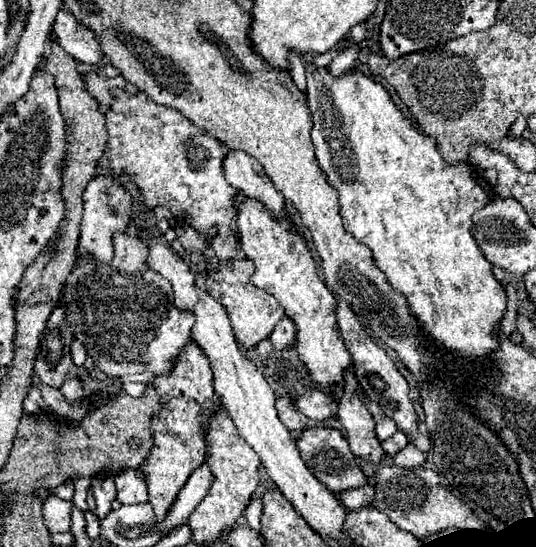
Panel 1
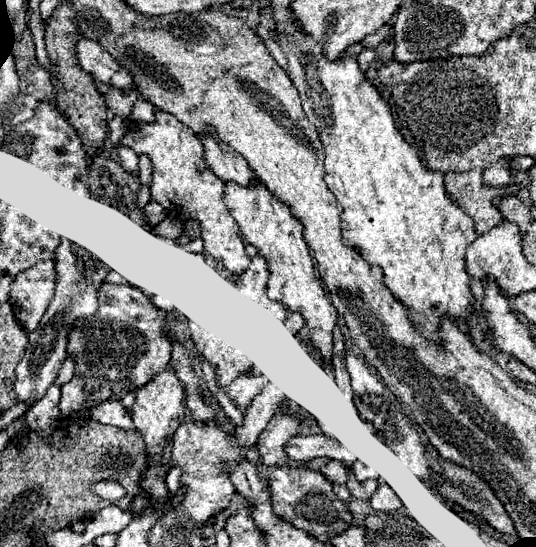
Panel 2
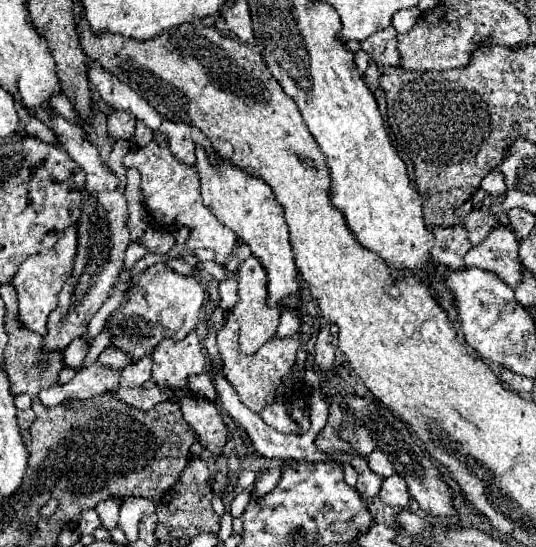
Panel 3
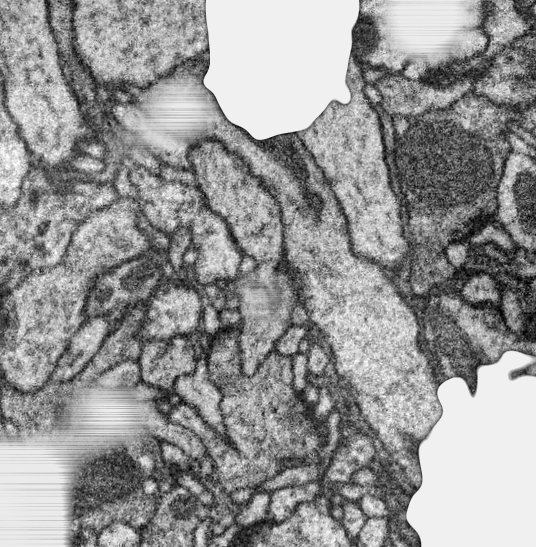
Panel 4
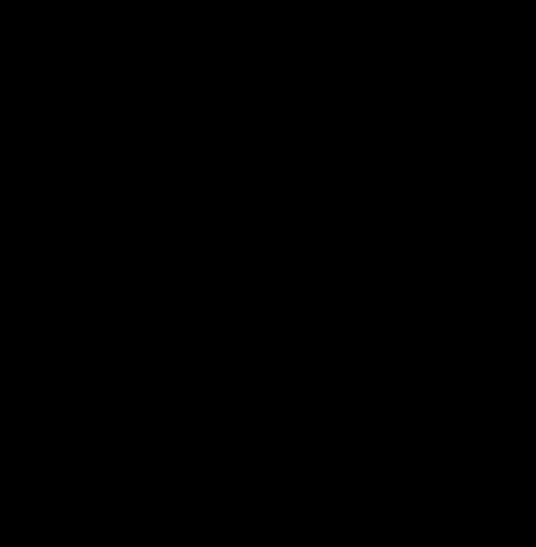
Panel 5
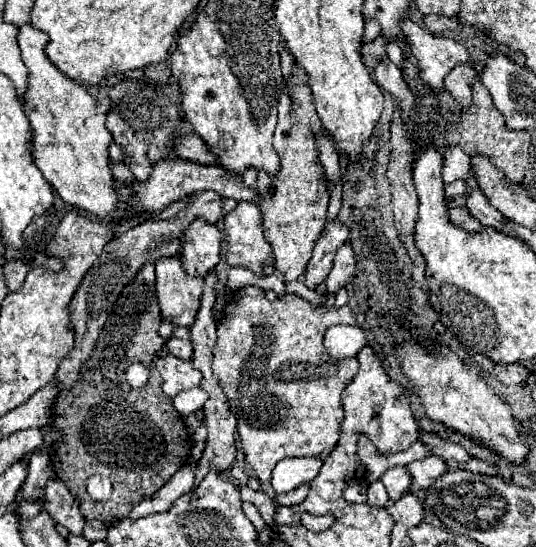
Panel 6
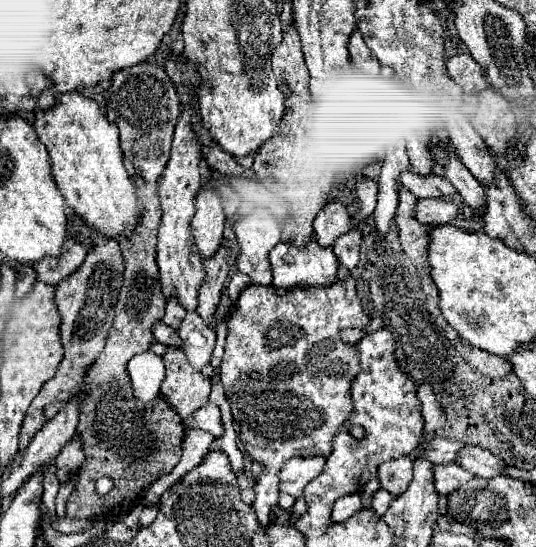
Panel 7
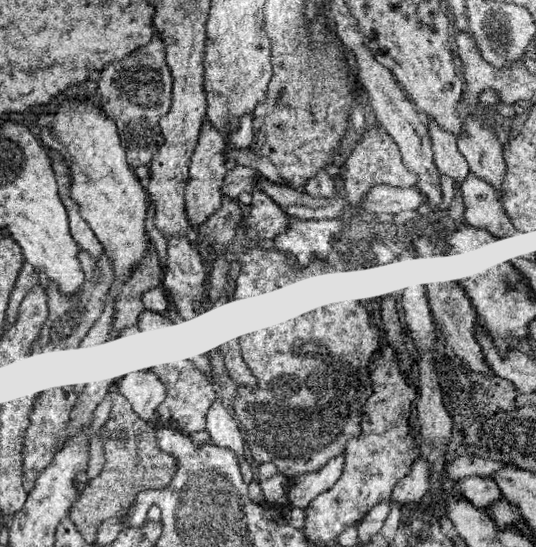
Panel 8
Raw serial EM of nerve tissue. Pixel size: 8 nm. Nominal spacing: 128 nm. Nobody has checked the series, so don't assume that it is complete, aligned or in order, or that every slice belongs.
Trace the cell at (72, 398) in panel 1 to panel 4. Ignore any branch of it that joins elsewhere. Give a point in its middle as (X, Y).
(85, 344)

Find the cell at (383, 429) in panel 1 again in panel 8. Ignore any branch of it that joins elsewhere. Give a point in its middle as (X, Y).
(482, 492)

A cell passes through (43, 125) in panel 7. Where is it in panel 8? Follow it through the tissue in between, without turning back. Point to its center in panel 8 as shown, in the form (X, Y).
(111, 198)

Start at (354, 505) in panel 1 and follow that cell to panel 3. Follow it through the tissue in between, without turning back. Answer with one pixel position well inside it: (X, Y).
(381, 540)

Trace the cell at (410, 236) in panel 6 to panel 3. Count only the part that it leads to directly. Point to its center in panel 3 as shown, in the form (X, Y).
(454, 125)

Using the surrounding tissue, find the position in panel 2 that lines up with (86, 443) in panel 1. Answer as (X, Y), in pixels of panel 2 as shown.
(52, 488)

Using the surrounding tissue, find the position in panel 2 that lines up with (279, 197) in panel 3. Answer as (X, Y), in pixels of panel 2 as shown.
(289, 184)

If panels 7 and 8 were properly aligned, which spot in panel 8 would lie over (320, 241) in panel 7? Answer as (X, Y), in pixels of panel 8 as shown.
(316, 228)

